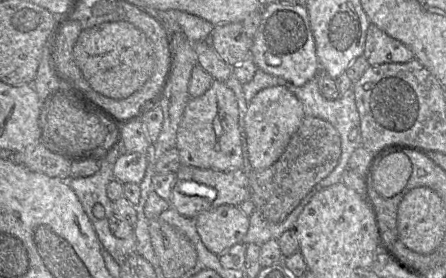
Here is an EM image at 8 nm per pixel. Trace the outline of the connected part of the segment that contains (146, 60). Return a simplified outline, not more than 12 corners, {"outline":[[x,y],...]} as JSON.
{"outline":[[127,21],[81,31],[74,61],[120,100],[151,76],[154,52]]}

